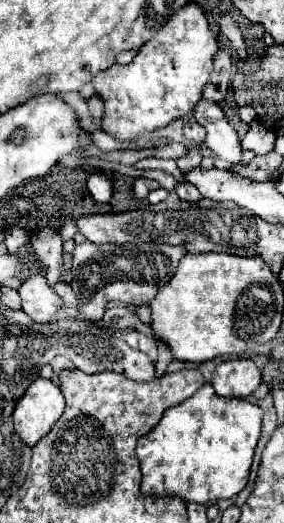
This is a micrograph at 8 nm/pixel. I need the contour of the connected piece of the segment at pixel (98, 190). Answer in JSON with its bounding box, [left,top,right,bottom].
[87,173,113,203]

